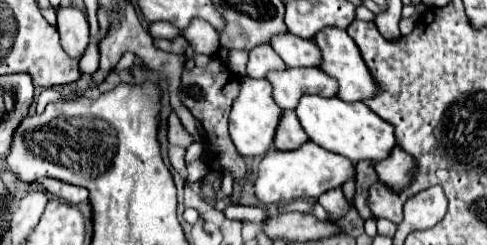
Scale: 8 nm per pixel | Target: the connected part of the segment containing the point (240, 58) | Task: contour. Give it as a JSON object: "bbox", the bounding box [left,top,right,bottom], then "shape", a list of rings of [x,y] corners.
{"bbox":[227,49,249,75],"shape":[[[233,49],[229,51],[229,57],[227,57],[227,63],[229,63],[229,69],[237,75],[245,75],[245,65],[247,65],[247,59],[249,59],[249,53],[247,51],[239,51],[239,49]]]}

